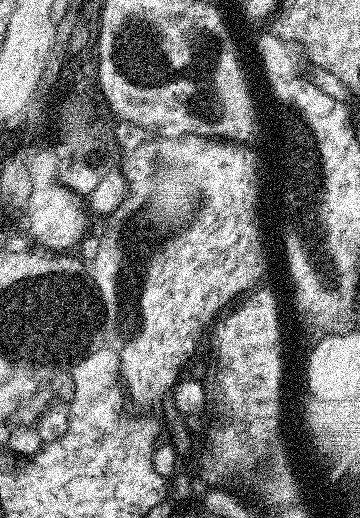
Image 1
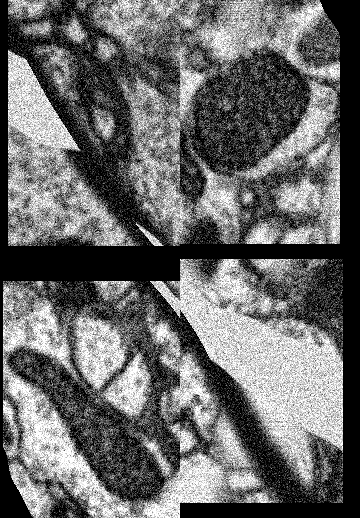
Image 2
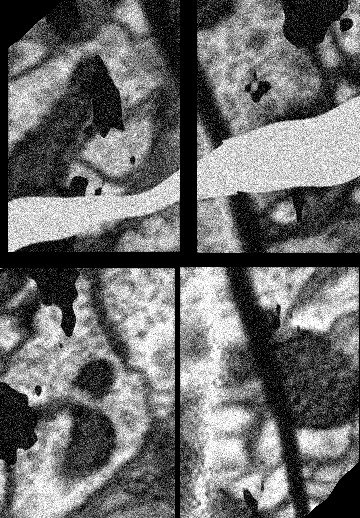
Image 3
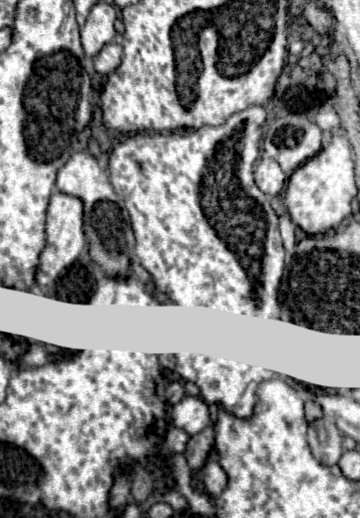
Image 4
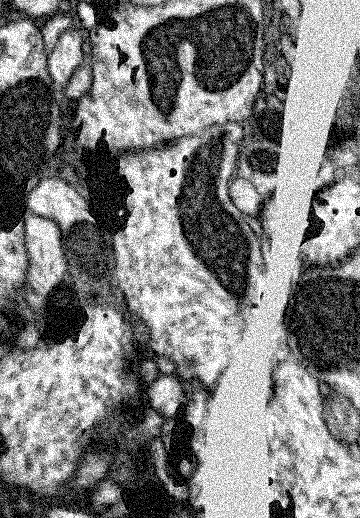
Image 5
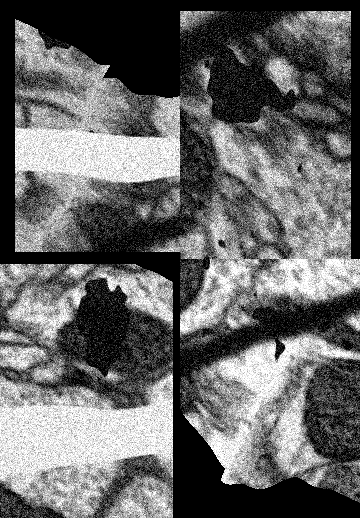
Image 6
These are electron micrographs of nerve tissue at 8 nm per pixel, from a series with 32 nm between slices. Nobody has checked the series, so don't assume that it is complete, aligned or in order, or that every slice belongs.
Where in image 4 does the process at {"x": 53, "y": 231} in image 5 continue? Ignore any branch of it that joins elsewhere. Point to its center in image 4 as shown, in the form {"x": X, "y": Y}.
{"x": 65, "y": 219}

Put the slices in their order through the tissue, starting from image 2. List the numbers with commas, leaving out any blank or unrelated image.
2, 3, 1, 6, 4, 5

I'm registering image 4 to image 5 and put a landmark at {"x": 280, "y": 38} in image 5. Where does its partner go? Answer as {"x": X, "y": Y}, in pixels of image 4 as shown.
{"x": 307, "y": 6}

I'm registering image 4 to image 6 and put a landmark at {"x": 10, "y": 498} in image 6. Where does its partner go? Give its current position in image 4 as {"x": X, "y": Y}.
{"x": 178, "y": 53}

